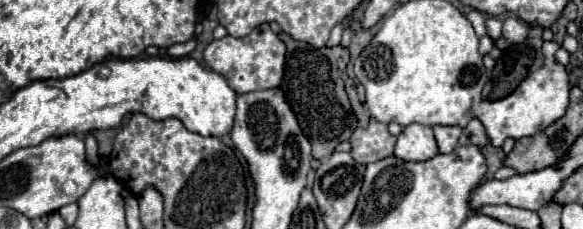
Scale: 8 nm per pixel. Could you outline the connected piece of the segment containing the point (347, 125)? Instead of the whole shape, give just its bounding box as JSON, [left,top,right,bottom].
[280,34,356,160]

